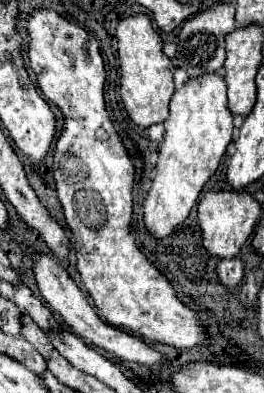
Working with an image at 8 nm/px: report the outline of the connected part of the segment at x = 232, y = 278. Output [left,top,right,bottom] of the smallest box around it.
[217,257,243,291]

